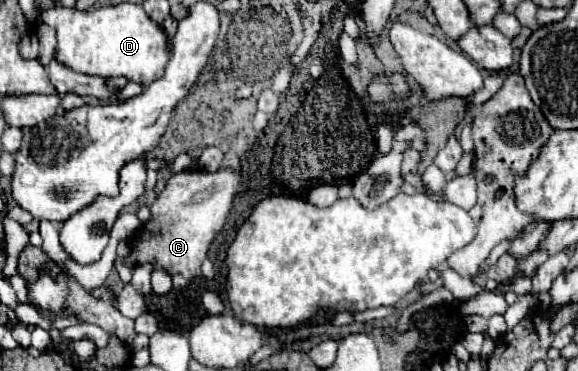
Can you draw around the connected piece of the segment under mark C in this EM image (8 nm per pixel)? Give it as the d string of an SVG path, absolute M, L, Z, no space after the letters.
M226 168L218 172L184 170L172 174L164 192L152 204L152 220L142 226L148 240L134 240L130 252L130 266L144 262L158 262L158 268L170 274L184 274L186 278L200 276L200 266L206 260L212 240L222 230L232 212L234 198L246 192L246 182L240 172Z

